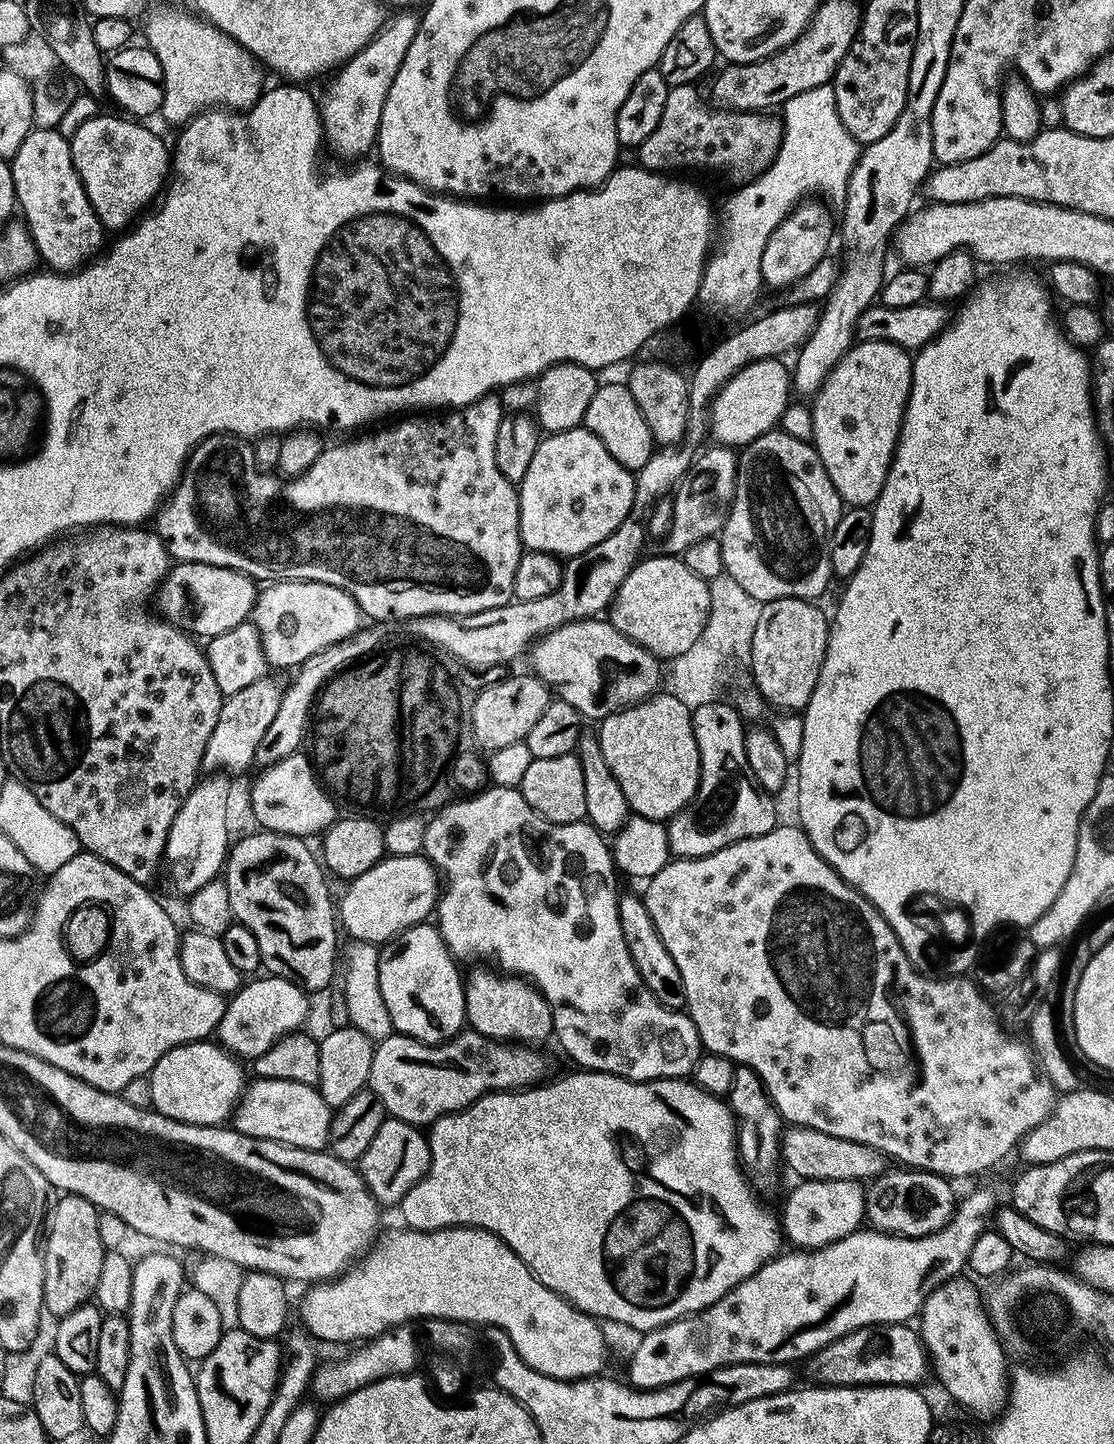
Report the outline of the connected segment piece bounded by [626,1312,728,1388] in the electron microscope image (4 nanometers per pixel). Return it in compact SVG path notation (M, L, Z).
M694 1312L682 1320L675 1320L672 1324L664 1324L652 1332L643 1333L638 1350L627 1363L627 1383L633 1388L661 1388L679 1380L703 1378L709 1372L716 1371L716 1362L728 1358L728 1354L714 1356L714 1348L710 1348L712 1356L694 1356L694 1336L698 1336L700 1332L700 1324L694 1322L694 1318L700 1318L700 1312Z

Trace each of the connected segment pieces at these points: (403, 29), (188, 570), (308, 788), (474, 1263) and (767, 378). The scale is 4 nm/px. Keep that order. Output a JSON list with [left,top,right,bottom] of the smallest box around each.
[[318,12,417,158],[158,562,257,638],[252,754,337,838],[300,1226,606,1380],[706,358,790,449]]

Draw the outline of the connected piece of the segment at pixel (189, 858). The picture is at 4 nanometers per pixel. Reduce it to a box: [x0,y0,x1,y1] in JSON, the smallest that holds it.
[163,780,230,898]

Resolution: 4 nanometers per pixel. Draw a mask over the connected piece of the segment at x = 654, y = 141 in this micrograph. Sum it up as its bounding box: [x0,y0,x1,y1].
[639,84,784,182]

